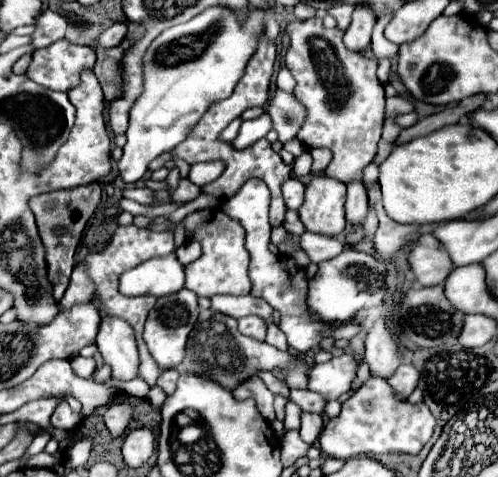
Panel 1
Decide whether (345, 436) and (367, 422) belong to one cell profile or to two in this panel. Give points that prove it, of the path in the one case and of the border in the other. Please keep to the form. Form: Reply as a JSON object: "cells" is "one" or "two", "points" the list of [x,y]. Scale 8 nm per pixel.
{"cells":"one","points":[[351,418]]}

